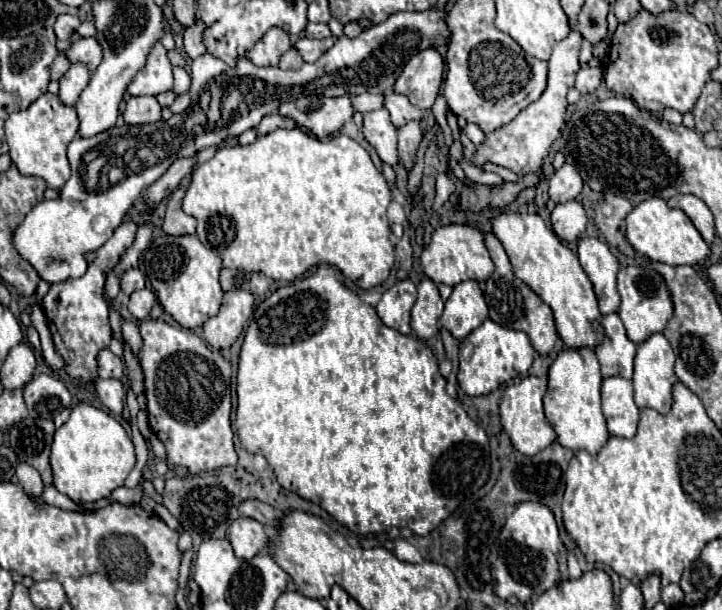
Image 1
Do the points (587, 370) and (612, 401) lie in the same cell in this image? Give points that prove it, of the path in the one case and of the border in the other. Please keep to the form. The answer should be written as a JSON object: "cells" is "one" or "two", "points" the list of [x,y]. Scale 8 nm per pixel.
{"cells":"two","points":[[604,379],[603,383],[601,384],[600,393],[602,398],[602,411],[607,423],[607,428],[609,429],[610,436]]}

